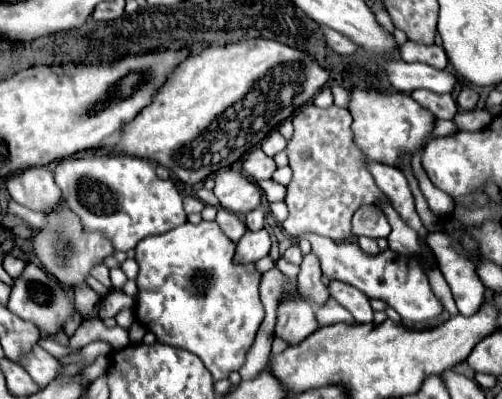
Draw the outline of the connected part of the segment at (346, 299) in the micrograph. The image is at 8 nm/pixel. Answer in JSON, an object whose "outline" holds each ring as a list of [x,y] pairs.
{"outline":[[[331,281],[329,293],[333,299],[337,299],[337,303],[341,303],[347,311],[351,311],[351,315],[355,317],[357,323],[371,323],[373,321],[373,309],[369,305],[369,299],[359,289],[355,289],[347,283]]]}

